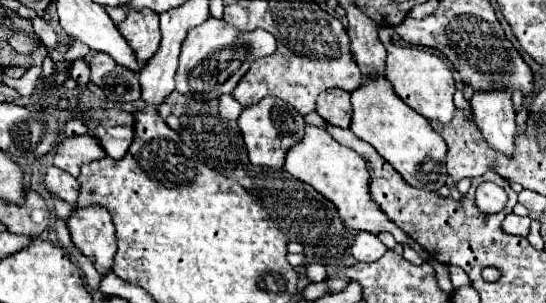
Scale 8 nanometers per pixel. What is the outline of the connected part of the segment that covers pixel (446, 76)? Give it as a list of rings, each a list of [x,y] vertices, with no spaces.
[[[380,26],[378,36],[387,50],[385,77],[393,85],[397,97],[401,97],[413,111],[427,117],[429,121],[435,119],[439,123],[449,123],[453,119],[453,113],[455,113],[455,105],[453,105],[455,81],[453,81],[451,69],[433,53],[421,51],[417,47],[388,42],[387,28],[393,27]]]

